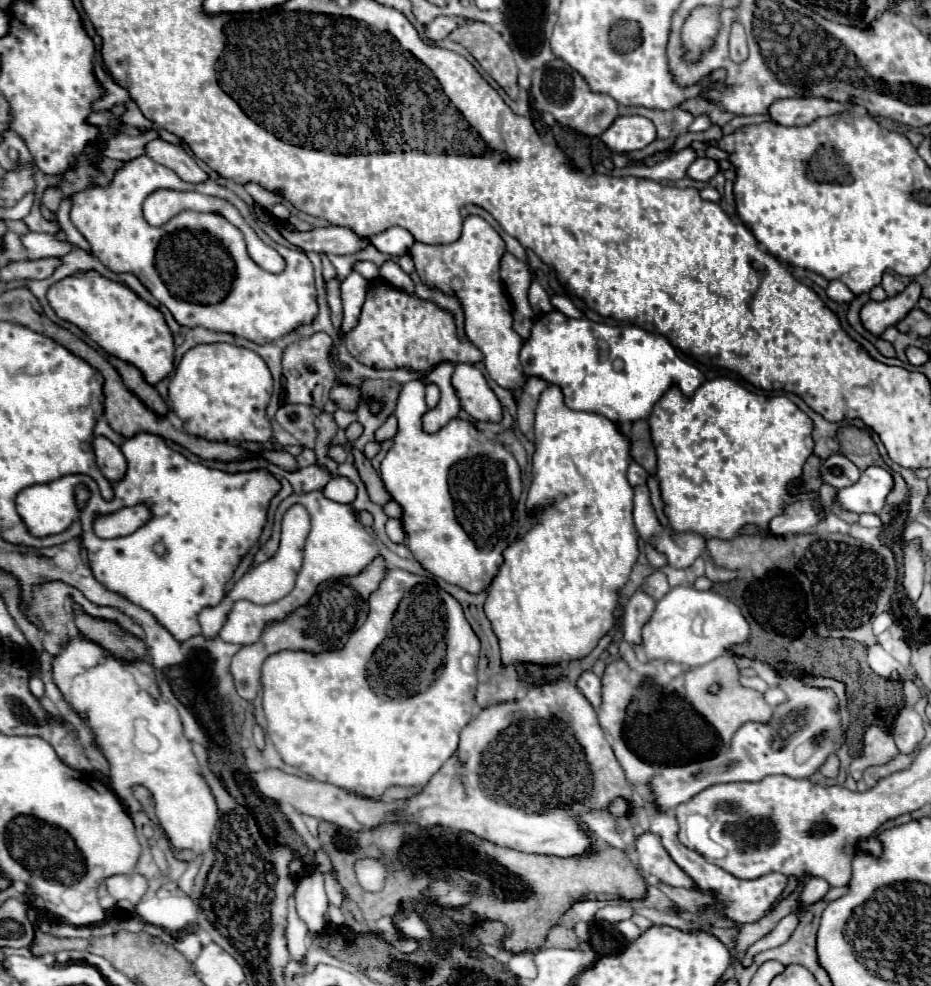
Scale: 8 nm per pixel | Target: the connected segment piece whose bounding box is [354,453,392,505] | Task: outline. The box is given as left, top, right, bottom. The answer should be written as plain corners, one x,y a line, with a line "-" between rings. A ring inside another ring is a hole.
354,453
354,465
358,467
358,473
360,473
360,477
362,477
362,481
364,481
366,489
368,489
370,499
372,499
374,503
386,505
392,497
388,495
382,479
380,479
380,475
374,471
370,459
368,459
364,453

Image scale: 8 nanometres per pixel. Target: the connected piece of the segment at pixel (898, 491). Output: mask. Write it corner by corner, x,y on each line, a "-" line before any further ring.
895,475
894,481
893,491
887,496
886,502
891,506
898,506
906,499
908,489
906,489
906,483
900,475

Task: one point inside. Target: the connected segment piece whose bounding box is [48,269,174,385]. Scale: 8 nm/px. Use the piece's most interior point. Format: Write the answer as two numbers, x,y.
118,319

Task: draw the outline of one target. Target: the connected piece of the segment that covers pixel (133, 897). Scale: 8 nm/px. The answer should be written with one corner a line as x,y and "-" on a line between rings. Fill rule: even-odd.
138,873
114,875
114,877
106,879
106,887
108,887
110,895
114,895
118,901
126,899
136,905
144,897
144,893
148,891
148,879

